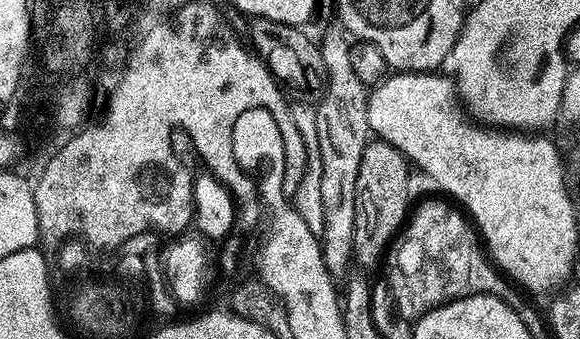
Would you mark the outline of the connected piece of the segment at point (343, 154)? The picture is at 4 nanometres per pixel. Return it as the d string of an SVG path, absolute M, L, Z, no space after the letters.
M334 22L323 32L323 37L318 37L317 43L321 54L323 55L323 61L325 62L325 70L327 71L327 90L323 93L323 99L319 101L317 105L317 111L319 113L315 116L315 136L319 139L319 159L317 164L321 168L321 194L324 200L324 214L325 214L325 226L324 232L321 237L321 243L323 245L323 257L325 258L325 266L333 274L339 274L339 271L346 266L347 263L352 263L353 249L355 246L355 187L357 186L357 170L361 170L361 154L365 154L365 146L369 139L369 133L371 127L367 121L367 98L369 95L368 85L363 84L360 78L357 78L357 73L353 70L351 47L353 45L353 37L350 32L347 31L347 27L342 22Z

